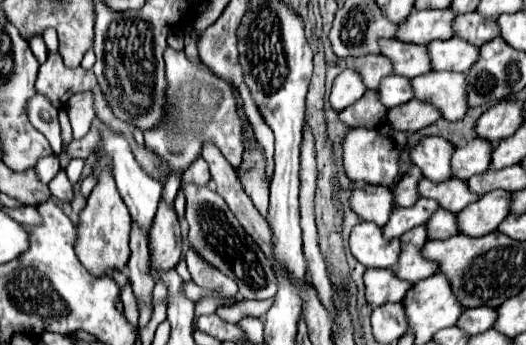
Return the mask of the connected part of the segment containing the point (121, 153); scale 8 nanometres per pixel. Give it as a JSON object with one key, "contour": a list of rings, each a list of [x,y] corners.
{"contour":[[[94,121],[94,125],[98,127],[98,133],[102,133],[102,149],[98,151],[98,157],[104,155],[104,153],[112,157],[112,165],[114,165],[112,173],[114,173],[118,191],[120,191],[126,207],[130,209],[130,215],[132,215],[134,223],[144,231],[144,235],[148,239],[150,237],[150,227],[152,227],[152,221],[154,221],[154,215],[156,215],[156,207],[158,207],[158,201],[160,201],[160,195],[162,195],[162,185],[158,181],[150,181],[150,177],[146,177],[146,173],[142,173],[142,167],[138,165],[138,161],[130,153],[130,145],[126,145],[126,141],[122,137],[116,137],[116,133],[106,129],[98,121]]]}

